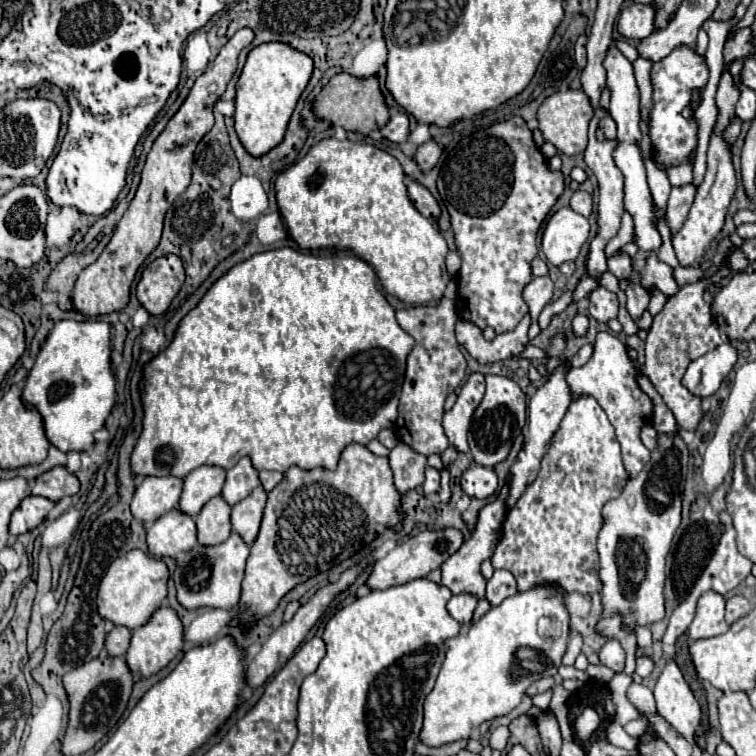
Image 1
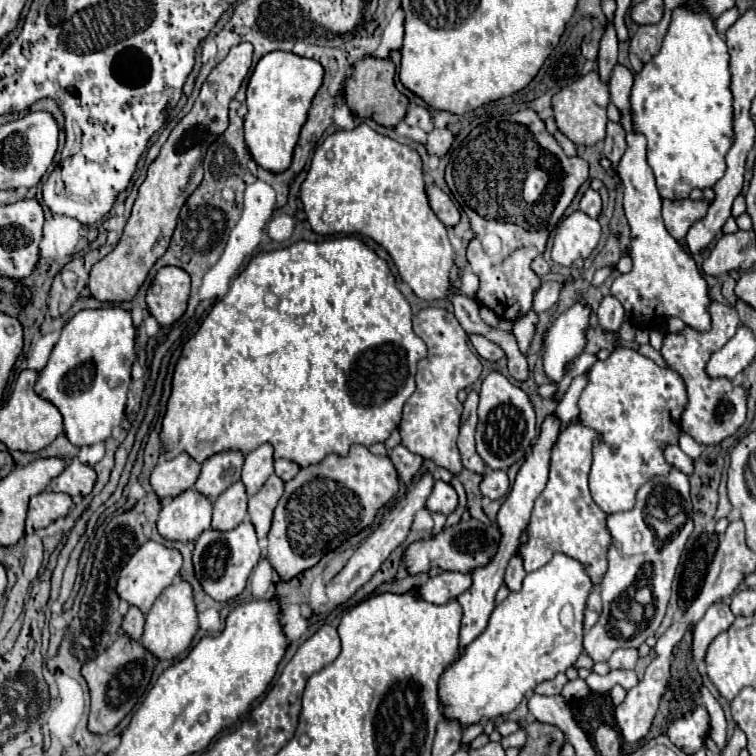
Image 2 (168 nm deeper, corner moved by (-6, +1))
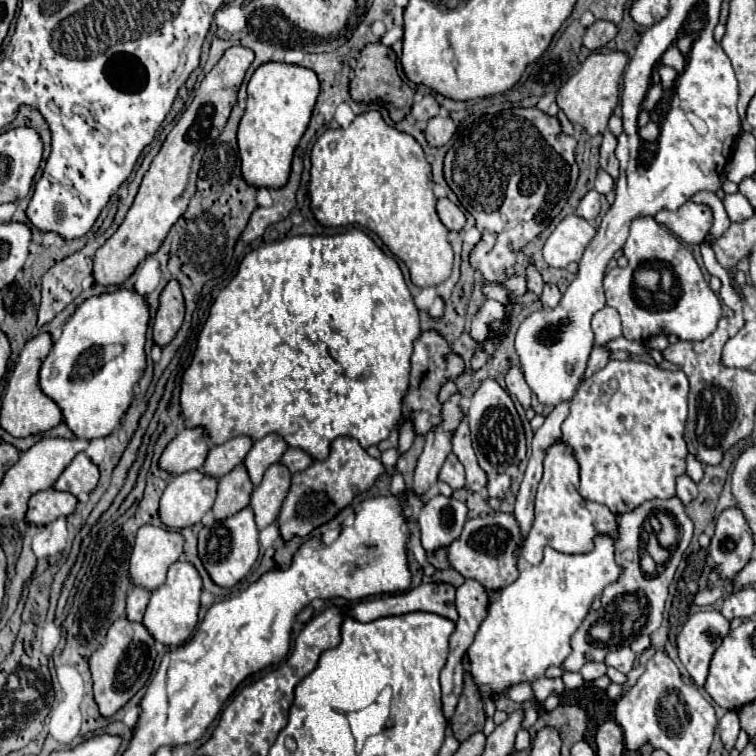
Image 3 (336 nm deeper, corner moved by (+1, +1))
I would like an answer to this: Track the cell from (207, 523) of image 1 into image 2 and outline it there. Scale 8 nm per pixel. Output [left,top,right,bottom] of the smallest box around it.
[212,481,248,531]

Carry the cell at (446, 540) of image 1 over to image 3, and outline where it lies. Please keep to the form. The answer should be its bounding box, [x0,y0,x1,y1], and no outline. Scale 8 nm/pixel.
[447,513,525,591]

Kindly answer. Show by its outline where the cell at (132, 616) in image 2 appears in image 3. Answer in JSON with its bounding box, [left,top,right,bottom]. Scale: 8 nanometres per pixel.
[127,587,151,621]

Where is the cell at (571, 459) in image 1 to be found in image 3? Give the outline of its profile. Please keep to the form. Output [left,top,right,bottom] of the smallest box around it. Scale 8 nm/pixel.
[521,441,615,565]

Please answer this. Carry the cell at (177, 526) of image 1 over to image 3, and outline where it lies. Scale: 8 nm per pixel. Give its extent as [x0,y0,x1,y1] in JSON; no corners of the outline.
[159,471,217,529]

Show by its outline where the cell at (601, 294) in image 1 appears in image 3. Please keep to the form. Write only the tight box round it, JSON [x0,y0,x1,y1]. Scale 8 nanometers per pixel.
[593,307,621,345]

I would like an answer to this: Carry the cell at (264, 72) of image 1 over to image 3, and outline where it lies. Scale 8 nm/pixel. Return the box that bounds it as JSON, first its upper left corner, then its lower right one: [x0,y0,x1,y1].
[237,63,319,189]

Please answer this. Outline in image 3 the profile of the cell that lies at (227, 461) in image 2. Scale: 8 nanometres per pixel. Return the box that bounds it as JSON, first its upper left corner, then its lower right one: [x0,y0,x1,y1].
[203,435,253,479]

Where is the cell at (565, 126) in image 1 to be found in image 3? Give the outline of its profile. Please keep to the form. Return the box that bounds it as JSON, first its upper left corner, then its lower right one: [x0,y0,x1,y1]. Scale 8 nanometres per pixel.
[557,51,629,135]

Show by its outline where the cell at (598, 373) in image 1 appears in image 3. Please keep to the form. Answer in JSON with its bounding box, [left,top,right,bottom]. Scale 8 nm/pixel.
[561,361,689,515]

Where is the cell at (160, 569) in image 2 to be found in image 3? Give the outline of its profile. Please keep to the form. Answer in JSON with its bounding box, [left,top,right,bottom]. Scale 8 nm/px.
[129,525,183,591]

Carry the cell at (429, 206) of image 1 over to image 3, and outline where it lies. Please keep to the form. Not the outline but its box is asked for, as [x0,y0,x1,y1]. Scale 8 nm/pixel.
[437,197,467,231]

